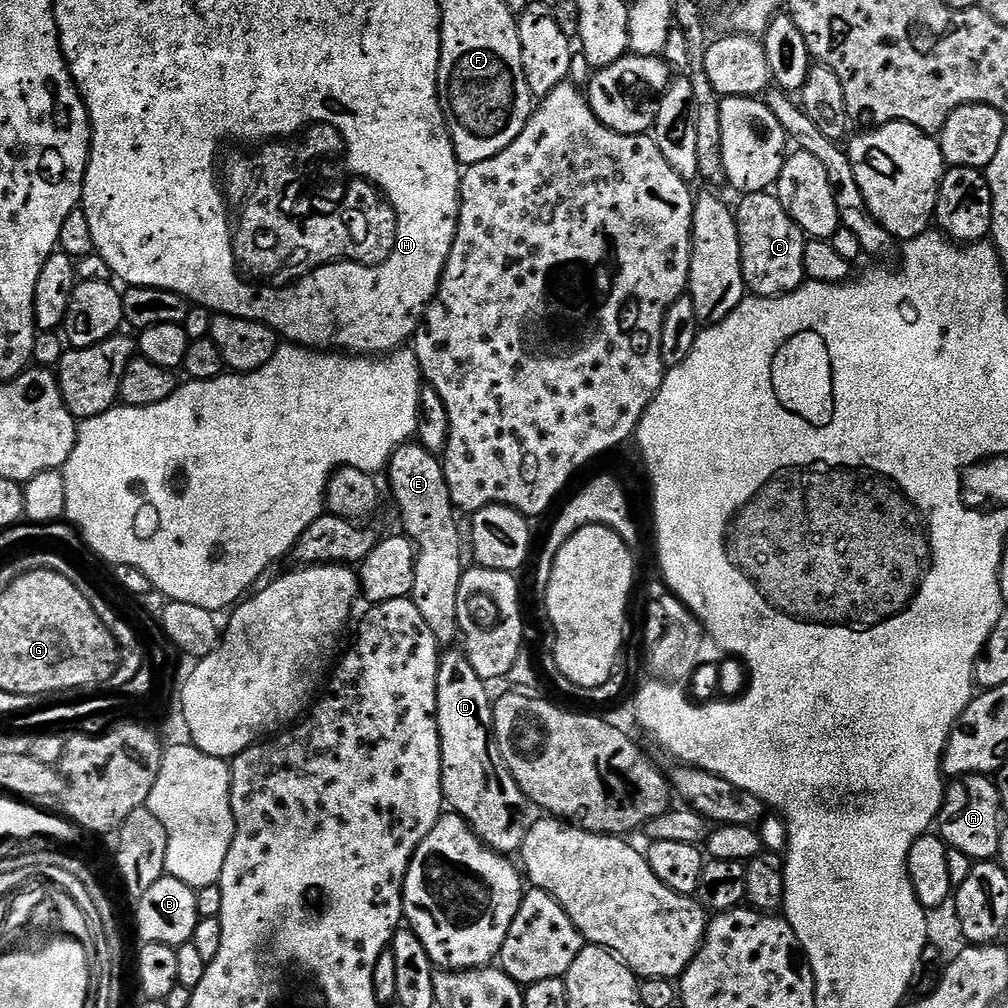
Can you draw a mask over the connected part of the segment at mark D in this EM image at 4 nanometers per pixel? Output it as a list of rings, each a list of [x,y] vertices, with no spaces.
[[[452,646],[441,655],[436,679],[436,721],[440,739],[442,790],[447,807],[455,815],[461,816],[488,847],[501,854],[519,853],[526,842],[526,834],[530,834],[530,826],[534,826],[538,818],[538,809],[536,803],[518,786],[514,774],[510,774],[504,761],[494,754],[494,696],[488,693],[488,688],[486,681],[478,678],[474,666],[470,666],[467,652]]]

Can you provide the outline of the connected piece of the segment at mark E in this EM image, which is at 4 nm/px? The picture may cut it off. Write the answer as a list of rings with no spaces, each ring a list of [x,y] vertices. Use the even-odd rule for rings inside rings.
[[[409,442],[404,444],[398,450],[394,450],[394,454],[388,460],[388,467],[386,469],[386,477],[388,476],[388,484],[392,487],[392,496],[396,499],[396,508],[400,511],[400,520],[404,523],[402,528],[403,535],[407,536],[416,546],[416,566],[414,568],[414,590],[410,599],[414,602],[414,606],[418,606],[418,611],[422,613],[422,619],[425,620],[426,626],[430,626],[430,630],[434,630],[434,638],[437,644],[441,646],[452,646],[457,643],[460,636],[460,627],[458,626],[458,582],[462,582],[462,574],[466,570],[466,563],[460,557],[460,528],[456,525],[456,516],[458,517],[457,509],[452,506],[452,499],[450,498],[450,490],[446,482],[446,474],[444,473],[444,466],[441,457],[435,452],[427,452],[419,442]]]

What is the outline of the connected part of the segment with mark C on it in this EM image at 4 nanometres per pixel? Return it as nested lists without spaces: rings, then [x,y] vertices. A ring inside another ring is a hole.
[[[749,192],[739,197],[740,205],[735,205],[738,238],[742,250],[742,270],[747,291],[753,296],[784,296],[793,292],[805,283],[804,274],[804,246],[806,235],[794,218],[783,209],[782,202],[776,194],[767,192]]]

